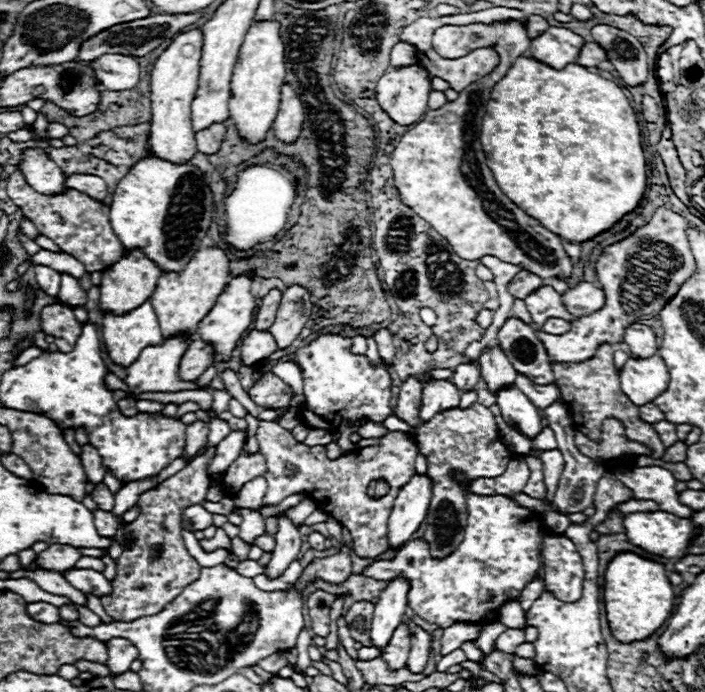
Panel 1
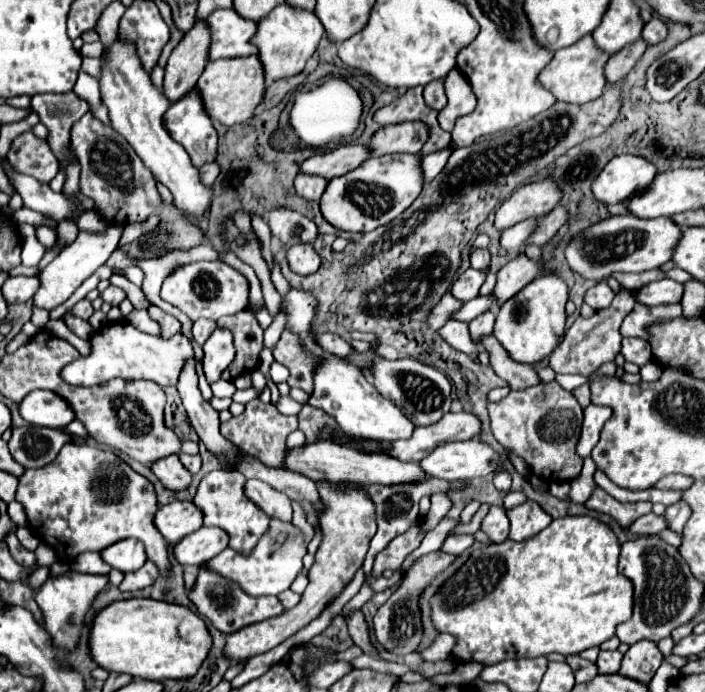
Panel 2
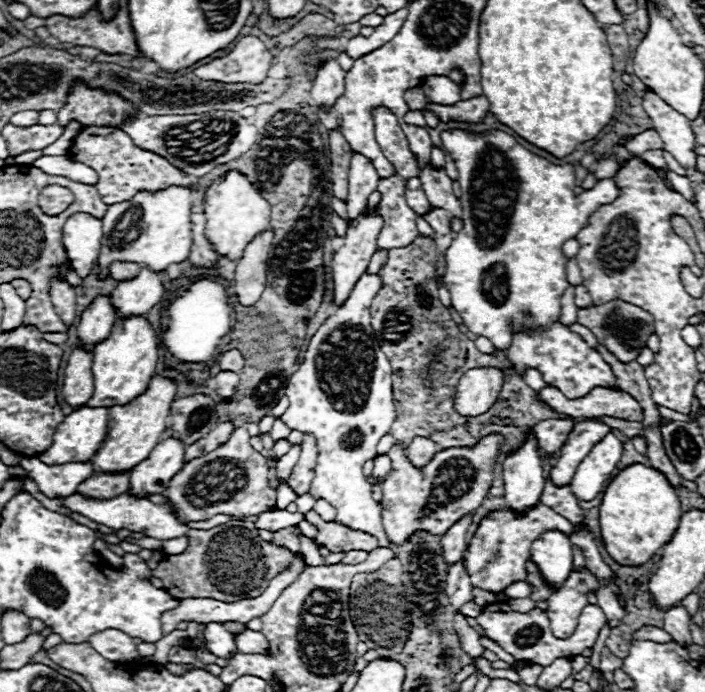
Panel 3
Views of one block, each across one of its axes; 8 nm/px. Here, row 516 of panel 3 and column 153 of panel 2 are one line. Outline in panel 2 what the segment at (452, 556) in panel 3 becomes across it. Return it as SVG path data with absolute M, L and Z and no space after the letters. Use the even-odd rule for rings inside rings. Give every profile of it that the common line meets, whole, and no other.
M170 454L166 458L160 458L156 460L150 470L158 476L158 480L170 488L170 490L182 490L182 488L188 488L190 480L192 480L192 474L180 464L178 460L178 454Z

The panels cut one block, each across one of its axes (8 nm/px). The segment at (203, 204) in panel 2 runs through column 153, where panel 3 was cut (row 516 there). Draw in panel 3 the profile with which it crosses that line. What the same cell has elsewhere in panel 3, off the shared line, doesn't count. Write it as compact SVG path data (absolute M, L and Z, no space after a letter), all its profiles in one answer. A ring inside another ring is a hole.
M78 492L76 494L70 494L70 496L64 496L64 498L58 498L62 502L62 506L66 506L68 510L76 512L76 514L82 514L86 516L88 520L96 522L96 524L102 524L102 526L108 526L112 530L130 530L130 532L140 532L144 536L152 536L152 538L160 538L160 540L170 540L170 538L178 538L178 536L184 536L190 528L180 524L180 520L176 516L172 516L168 512L166 506L162 504L154 504L146 498L136 498L132 496L130 492L124 492L120 496L114 496L114 498L108 498L108 500L96 500L96 498L86 498L86 496L80 496Z

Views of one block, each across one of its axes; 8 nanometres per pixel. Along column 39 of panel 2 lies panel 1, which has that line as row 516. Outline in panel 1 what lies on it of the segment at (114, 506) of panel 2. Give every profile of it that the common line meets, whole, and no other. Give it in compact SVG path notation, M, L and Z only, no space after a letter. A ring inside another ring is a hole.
M468 492L468 524L464 528L464 540L458 544L452 556L444 560L432 560L428 544L420 540L410 540L402 546L390 560L376 560L362 570L362 576L374 580L392 580L396 576L408 576L412 588L408 592L408 606L426 622L434 622L440 628L446 628L454 622L478 622L484 614L496 620L496 612L506 596L520 596L522 588L532 582L534 574L540 572L546 580L546 590L550 590L558 600L576 602L582 596L584 584L584 568L582 558L572 544L572 540L564 538L562 534L544 534L540 526L540 518L536 512L518 506L508 496L472 496Z

